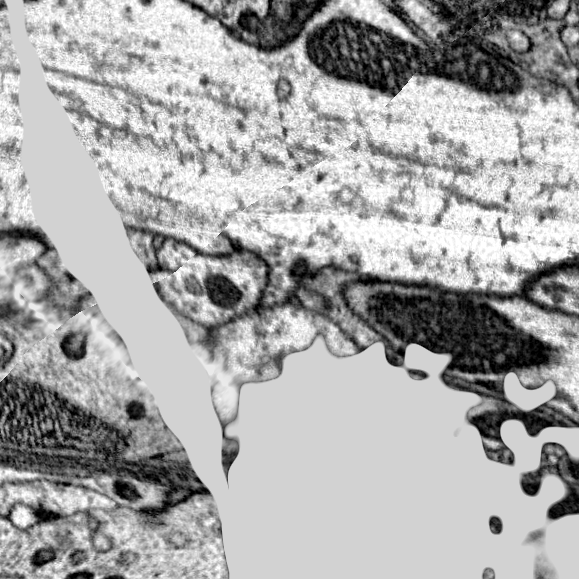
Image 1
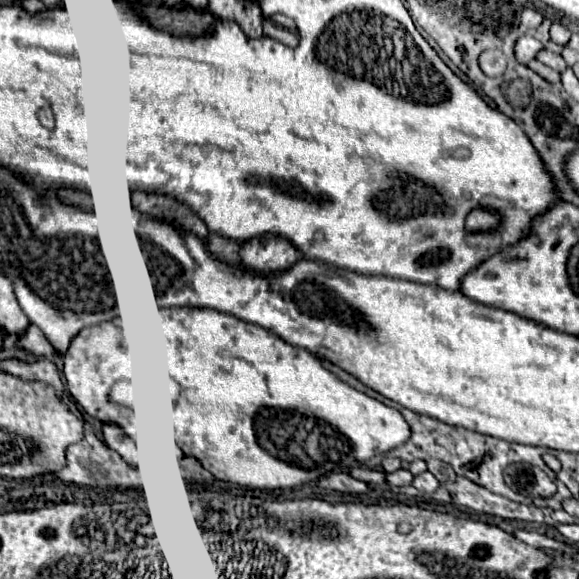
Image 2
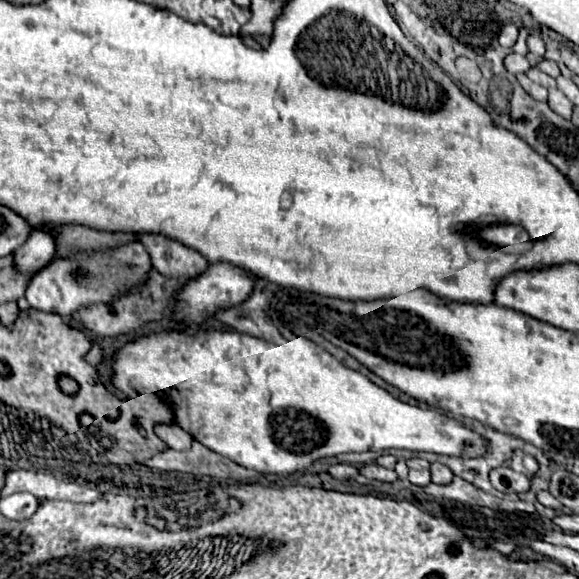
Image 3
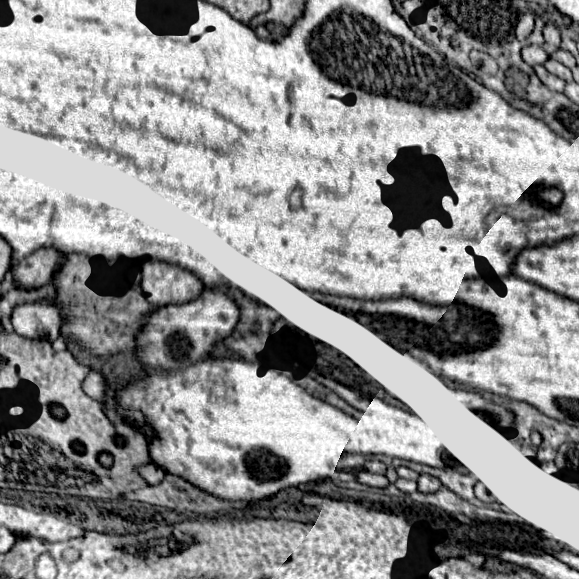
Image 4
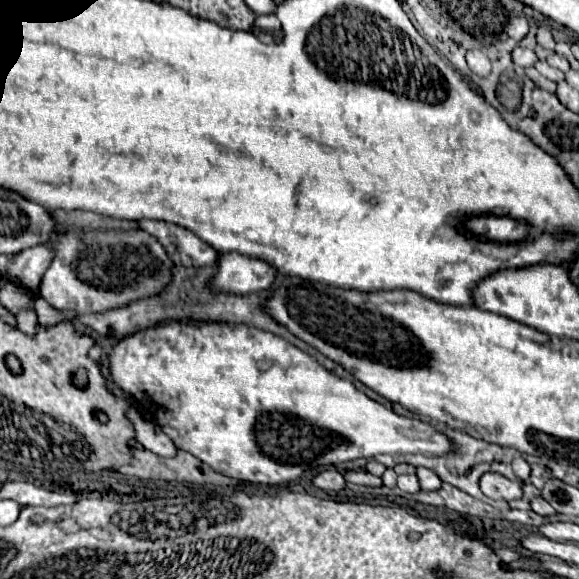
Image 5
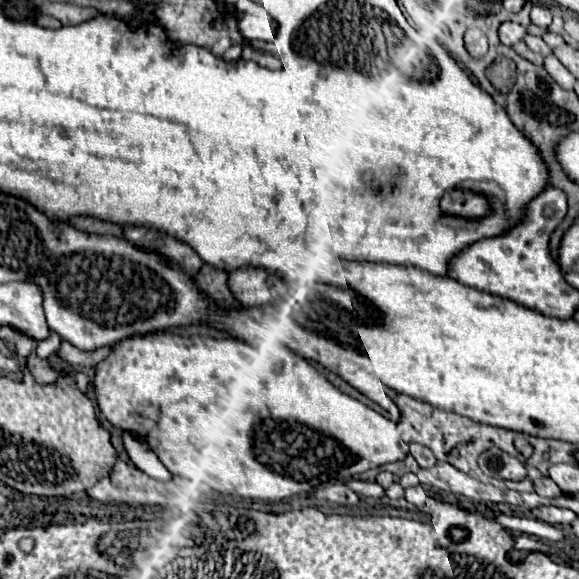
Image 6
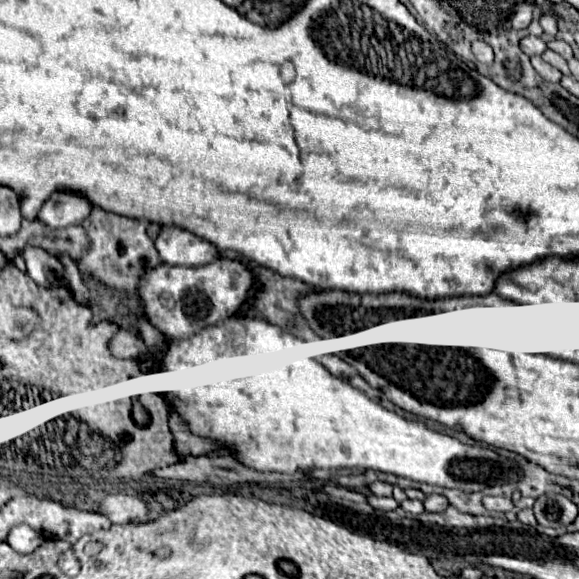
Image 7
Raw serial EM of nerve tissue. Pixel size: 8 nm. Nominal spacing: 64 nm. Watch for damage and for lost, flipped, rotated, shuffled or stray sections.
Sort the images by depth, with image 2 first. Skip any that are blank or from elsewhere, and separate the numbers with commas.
2, 6, 5, 3, 4, 7, 1

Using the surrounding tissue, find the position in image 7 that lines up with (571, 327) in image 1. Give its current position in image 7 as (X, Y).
(555, 372)

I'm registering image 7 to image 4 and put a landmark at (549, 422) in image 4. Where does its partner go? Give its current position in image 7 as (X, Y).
(531, 473)

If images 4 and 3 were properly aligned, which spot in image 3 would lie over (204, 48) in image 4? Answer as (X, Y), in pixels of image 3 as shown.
(186, 64)

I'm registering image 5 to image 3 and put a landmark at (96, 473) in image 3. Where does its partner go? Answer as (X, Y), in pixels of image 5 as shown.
(84, 479)

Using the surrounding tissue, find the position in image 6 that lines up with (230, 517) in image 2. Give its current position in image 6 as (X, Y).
(219, 531)

